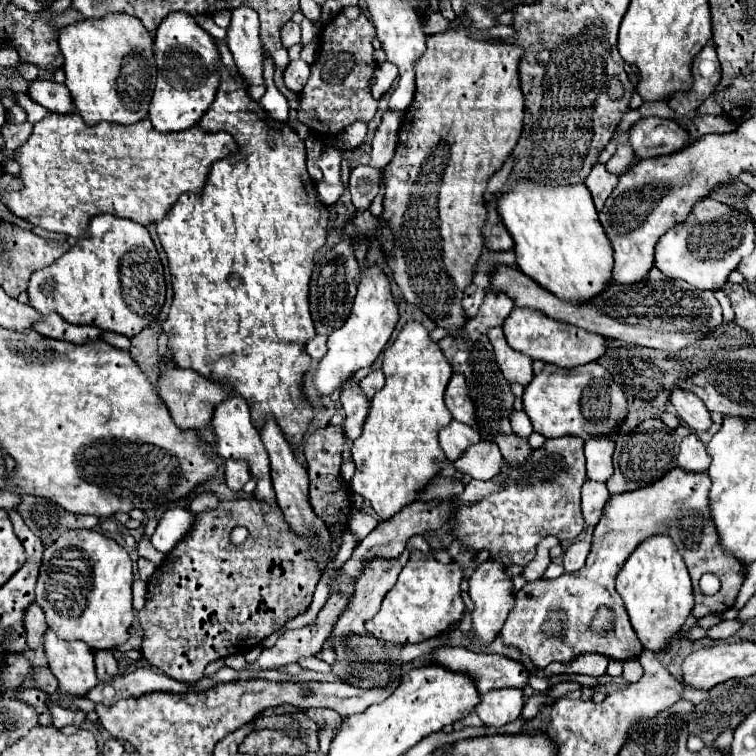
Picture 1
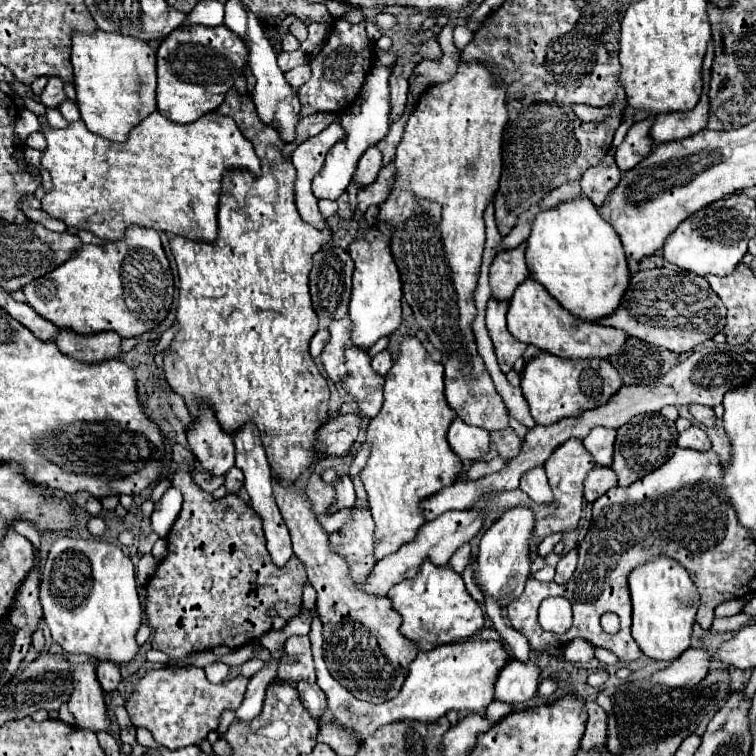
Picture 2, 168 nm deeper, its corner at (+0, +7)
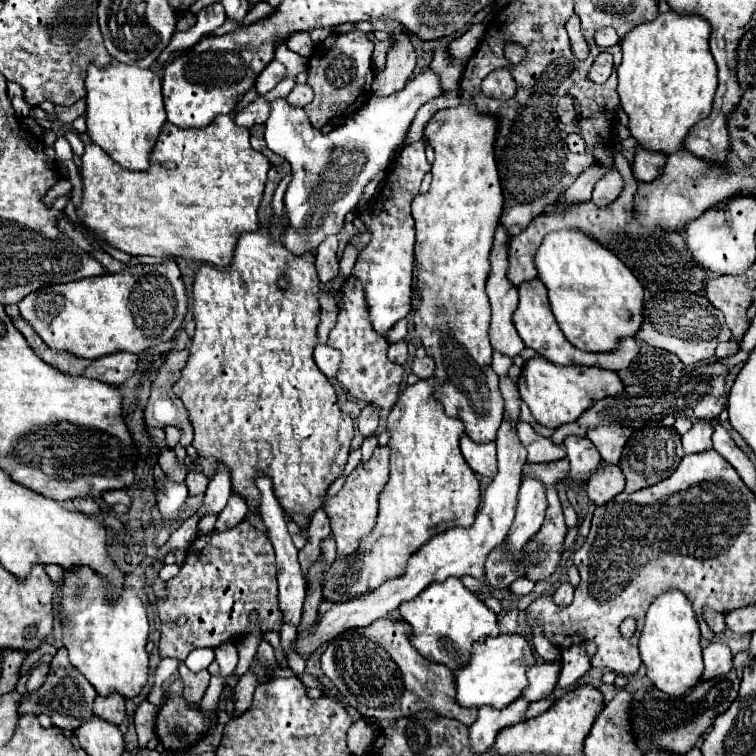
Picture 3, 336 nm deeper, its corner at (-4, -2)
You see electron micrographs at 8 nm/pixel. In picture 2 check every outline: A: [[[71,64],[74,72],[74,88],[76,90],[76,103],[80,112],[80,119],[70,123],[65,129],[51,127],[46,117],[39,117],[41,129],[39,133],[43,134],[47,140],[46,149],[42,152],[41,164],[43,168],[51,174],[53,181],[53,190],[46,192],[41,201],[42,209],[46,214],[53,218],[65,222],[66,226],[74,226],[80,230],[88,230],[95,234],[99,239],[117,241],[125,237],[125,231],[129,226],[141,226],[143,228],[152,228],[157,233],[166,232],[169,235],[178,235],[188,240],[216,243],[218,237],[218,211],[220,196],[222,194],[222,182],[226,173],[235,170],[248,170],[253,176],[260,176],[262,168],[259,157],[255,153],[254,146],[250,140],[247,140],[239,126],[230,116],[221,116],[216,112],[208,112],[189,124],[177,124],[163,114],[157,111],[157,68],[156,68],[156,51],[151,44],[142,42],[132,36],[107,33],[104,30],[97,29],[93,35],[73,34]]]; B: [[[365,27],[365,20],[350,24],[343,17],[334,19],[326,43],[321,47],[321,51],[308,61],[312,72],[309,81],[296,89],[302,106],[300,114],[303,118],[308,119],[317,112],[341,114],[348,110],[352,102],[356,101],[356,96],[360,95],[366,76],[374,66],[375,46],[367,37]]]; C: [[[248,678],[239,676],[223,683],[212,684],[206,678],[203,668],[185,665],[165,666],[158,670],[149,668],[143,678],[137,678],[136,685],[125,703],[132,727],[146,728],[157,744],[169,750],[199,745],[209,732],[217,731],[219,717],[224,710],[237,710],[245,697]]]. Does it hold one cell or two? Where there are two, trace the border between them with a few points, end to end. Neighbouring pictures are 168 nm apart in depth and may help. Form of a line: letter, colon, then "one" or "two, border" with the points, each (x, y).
A: two, border (156, 111), (147, 115), (122, 143), (94, 133), (80, 118)
B: one
C: one

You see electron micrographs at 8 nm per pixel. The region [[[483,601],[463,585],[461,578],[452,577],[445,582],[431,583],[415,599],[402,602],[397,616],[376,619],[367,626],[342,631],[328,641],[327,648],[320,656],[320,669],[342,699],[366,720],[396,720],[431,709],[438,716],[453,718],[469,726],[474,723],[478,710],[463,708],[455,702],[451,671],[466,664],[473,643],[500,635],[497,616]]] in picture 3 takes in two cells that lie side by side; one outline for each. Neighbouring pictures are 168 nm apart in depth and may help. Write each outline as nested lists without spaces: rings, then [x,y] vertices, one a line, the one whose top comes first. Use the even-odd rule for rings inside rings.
[[[452,577],[446,579],[445,582],[431,583],[415,599],[402,602],[398,609],[397,617],[406,621],[410,626],[409,640],[422,655],[446,665],[452,671],[454,668],[466,664],[467,660],[469,660],[473,643],[486,641],[488,637],[500,635],[497,616],[491,609],[486,607],[483,601],[483,598],[469,591],[463,585],[461,578]]]
[[[397,616],[376,619],[367,626],[342,631],[340,635],[327,642],[327,648],[320,656],[320,669],[330,679],[342,699],[357,709],[366,720],[396,720],[412,716],[424,709],[431,709],[438,716],[453,718],[468,726],[473,724],[478,710],[463,708],[455,702],[454,679],[451,678],[450,669],[422,655],[411,644],[409,634],[410,626]]]

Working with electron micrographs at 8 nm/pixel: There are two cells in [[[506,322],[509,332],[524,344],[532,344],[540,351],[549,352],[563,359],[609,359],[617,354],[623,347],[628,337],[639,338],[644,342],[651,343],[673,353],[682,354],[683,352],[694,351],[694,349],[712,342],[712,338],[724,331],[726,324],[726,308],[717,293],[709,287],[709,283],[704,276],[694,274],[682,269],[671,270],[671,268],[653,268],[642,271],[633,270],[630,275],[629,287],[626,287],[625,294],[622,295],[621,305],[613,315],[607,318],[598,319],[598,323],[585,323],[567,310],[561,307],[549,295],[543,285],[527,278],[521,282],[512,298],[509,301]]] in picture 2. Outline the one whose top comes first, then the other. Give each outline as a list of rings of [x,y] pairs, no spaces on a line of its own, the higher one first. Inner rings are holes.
[[[653,268],[642,271],[633,270],[630,275],[629,287],[626,287],[625,294],[622,295],[621,305],[613,315],[607,318],[598,319],[601,326],[608,326],[623,330],[628,337],[639,338],[644,342],[651,343],[673,353],[694,351],[694,349],[712,342],[712,338],[724,331],[726,324],[726,308],[717,293],[709,287],[709,283],[704,276],[694,274],[682,269],[671,270],[671,268]]]
[[[527,278],[515,289],[509,301],[506,322],[509,332],[520,342],[532,344],[540,351],[563,359],[609,359],[619,352],[628,339],[627,333],[621,329],[585,323],[575,318],[533,278]]]

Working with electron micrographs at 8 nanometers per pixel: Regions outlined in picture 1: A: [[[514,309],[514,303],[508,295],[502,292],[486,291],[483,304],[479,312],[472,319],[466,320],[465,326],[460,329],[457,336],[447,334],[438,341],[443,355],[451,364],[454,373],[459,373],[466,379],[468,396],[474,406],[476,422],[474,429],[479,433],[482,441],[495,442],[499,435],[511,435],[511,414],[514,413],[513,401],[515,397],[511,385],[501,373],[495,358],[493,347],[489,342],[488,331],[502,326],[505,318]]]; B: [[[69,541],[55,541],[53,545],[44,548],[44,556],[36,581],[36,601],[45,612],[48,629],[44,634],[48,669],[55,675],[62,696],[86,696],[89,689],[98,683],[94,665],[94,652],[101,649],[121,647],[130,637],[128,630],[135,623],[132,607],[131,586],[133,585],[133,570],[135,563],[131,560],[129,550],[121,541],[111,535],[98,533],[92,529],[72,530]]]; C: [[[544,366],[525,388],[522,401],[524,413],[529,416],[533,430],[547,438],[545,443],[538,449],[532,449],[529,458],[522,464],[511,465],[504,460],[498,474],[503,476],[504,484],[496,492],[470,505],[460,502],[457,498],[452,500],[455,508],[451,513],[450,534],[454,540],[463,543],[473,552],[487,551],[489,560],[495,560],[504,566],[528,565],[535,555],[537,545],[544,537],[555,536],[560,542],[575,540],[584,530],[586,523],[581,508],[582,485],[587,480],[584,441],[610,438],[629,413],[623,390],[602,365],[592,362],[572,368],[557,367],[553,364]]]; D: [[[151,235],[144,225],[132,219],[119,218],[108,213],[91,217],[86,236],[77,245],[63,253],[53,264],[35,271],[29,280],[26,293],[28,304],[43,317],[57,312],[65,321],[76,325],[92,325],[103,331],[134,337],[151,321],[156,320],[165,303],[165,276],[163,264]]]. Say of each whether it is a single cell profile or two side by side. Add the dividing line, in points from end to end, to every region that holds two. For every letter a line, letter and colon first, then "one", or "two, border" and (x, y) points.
A: one
B: two, border (48, 628), (52, 629), (64, 640), (80, 639), (94, 651)
C: two, border (547, 438), (571, 435), (578, 436), (583, 442)
D: one

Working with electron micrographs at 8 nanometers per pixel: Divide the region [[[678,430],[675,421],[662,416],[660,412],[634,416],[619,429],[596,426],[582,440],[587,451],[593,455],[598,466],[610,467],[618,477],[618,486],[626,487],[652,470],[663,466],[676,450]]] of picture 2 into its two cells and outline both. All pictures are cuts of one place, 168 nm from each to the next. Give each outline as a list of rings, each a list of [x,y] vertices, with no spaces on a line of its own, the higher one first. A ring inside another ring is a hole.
[[[660,412],[647,413],[634,416],[627,424],[617,429],[614,442],[614,455],[611,469],[618,477],[618,486],[626,487],[652,470],[663,466],[676,450],[678,430],[675,421],[662,416]]]
[[[596,426],[582,440],[587,451],[593,455],[596,465],[611,467],[616,434],[617,429]]]

